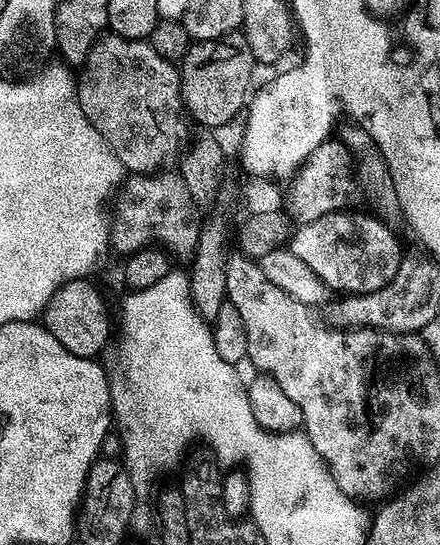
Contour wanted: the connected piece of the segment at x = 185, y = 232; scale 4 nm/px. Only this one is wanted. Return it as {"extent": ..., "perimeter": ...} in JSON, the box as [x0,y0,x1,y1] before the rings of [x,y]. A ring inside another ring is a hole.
{"extent":[76,32,199,259],"perimeter":[[[106,32],[94,41],[93,48],[79,70],[82,71],[77,71],[76,89],[80,108],[84,108],[84,116],[88,116],[92,128],[104,136],[108,148],[116,152],[123,168],[134,173],[118,187],[113,199],[114,215],[111,213],[108,218],[112,250],[121,256],[129,256],[137,250],[161,248],[175,259],[193,259],[194,249],[198,246],[199,207],[188,192],[181,174],[148,174],[157,166],[164,165],[174,153],[175,157],[183,145],[182,133],[186,130],[187,119],[182,105],[182,76],[179,67],[171,59],[162,58],[160,52],[152,49],[149,41]]]}

